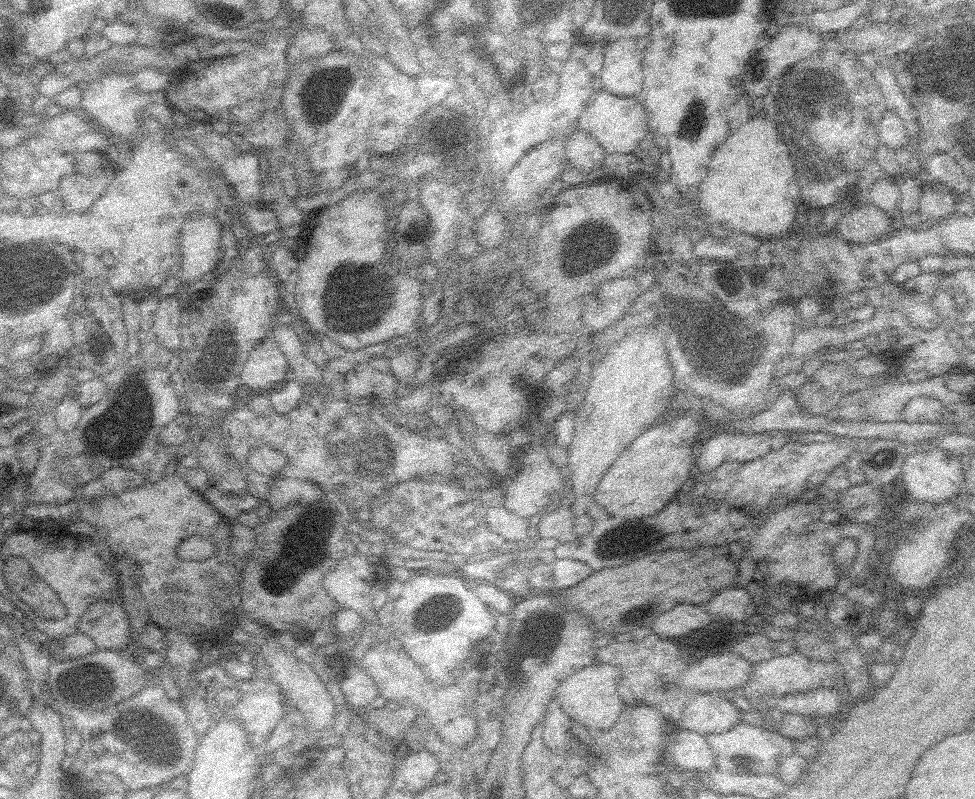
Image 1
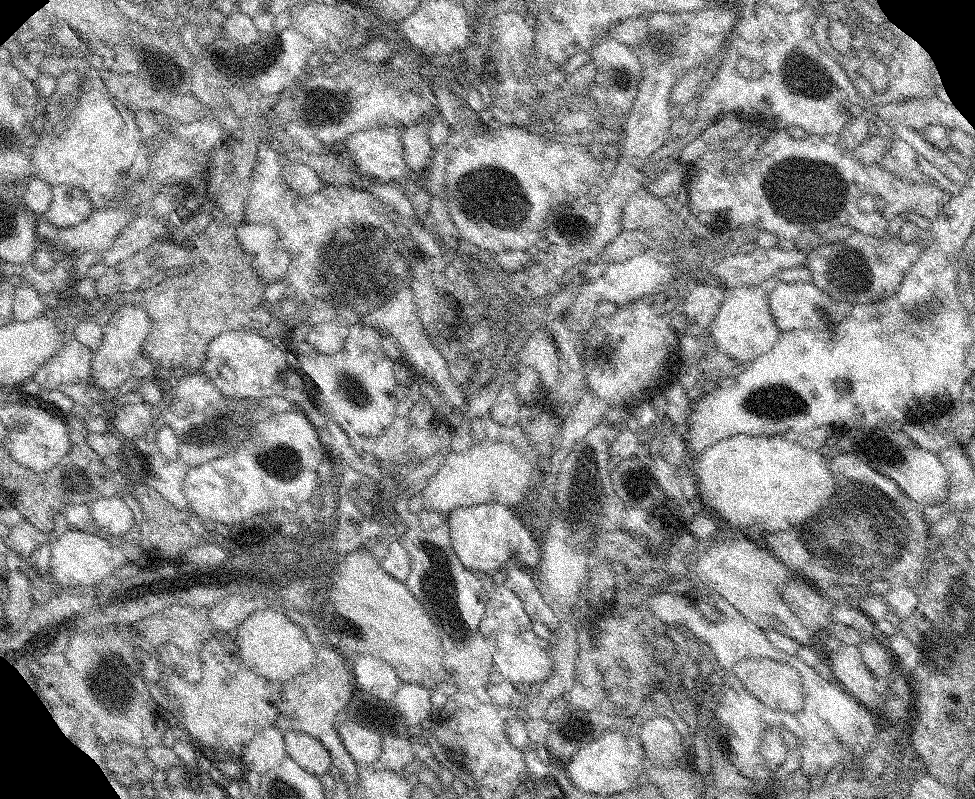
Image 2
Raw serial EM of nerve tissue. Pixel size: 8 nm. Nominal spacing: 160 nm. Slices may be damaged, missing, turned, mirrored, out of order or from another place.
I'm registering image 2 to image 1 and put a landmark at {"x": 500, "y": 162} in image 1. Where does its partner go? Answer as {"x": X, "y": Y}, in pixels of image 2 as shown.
{"x": 653, "y": 242}

